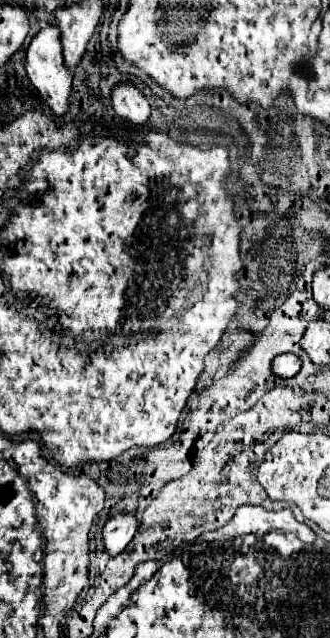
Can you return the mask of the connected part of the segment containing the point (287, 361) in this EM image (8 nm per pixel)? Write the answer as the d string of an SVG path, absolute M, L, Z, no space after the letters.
M278 355L274 361L272 361L272 373L278 377L278 379L290 379L294 377L296 373L300 371L300 359L296 355Z

